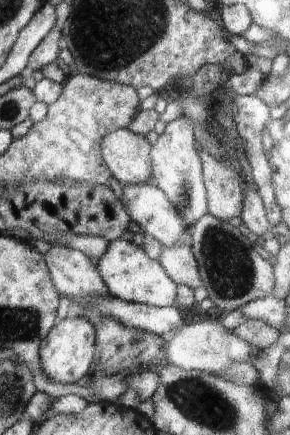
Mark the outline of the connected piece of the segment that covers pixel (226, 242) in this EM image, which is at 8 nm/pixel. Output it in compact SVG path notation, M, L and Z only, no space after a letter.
M206 212L202 218L199 218L193 224L191 236L190 247L195 254L203 286L208 290L208 296L216 306L215 310L220 309L223 310L224 314L232 314L250 301L273 296L273 267L268 263L266 254L257 249L256 244L242 234L238 226L232 225L230 221L221 221L219 218Z

